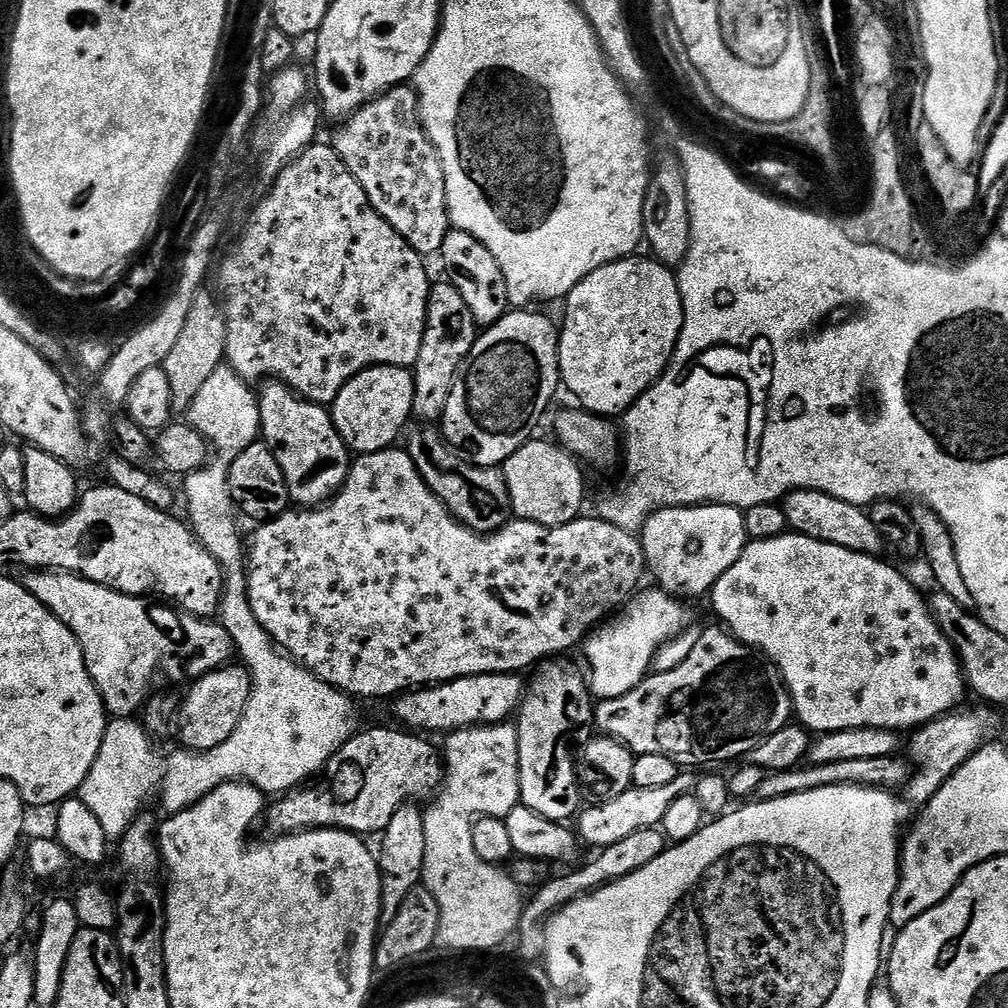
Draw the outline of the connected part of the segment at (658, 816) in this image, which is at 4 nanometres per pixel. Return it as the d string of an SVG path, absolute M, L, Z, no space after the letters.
M681 771L680 776L674 778L674 782L670 782L666 786L657 786L654 790L630 787L622 794L618 794L618 798L593 803L593 808L585 807L578 816L578 821L580 820L579 839L584 839L592 850L599 850L614 846L614 842L622 842L622 838L626 838L630 834L638 834L638 830L660 826L663 818L666 817L666 810L678 798L682 798L683 795L691 793L695 789L698 776L697 773L692 772L695 771Z

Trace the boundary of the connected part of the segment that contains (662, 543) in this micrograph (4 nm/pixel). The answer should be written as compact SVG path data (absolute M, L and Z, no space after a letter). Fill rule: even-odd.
M705 504L703 506L689 506L686 508L662 508L653 516L649 516L642 529L642 560L648 563L652 576L663 591L669 592L677 598L688 596L707 597L712 588L738 562L746 540L743 535L724 536L724 516L726 509L723 504Z

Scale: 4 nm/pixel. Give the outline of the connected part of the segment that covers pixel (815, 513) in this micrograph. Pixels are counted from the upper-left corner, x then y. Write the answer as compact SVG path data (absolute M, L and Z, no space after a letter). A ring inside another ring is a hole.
M798 490L784 497L782 507L788 527L795 535L814 538L818 542L830 542L846 550L867 552L875 557L881 555L880 551L885 551L886 545L880 537L880 531L874 526L871 515L861 505L842 502L830 494L814 490Z

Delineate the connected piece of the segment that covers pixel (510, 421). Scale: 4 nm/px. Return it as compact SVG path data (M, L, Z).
M510 310L497 324L477 335L472 353L450 390L450 402L442 417L442 436L445 441L464 440L463 451L478 458L482 468L500 468L511 456L537 435L536 427L544 420L556 391L561 391L560 333L536 310Z

